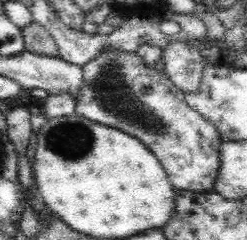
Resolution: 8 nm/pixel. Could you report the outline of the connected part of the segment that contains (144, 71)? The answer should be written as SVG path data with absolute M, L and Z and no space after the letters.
M107 46L97 56L87 60L81 66L81 86L75 100L74 112L77 115L137 137L137 140L141 141L164 166L173 188L203 192L211 191L214 187L220 172L220 145L222 144L217 128L186 103L184 92L173 84L163 70L159 71L153 64L142 62L138 50L125 52L114 46Z

